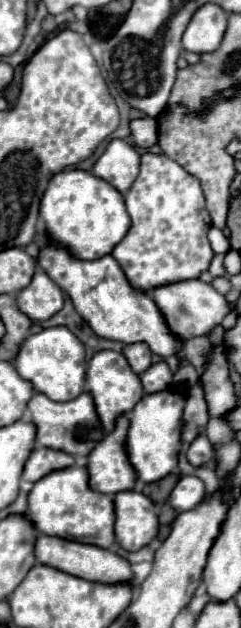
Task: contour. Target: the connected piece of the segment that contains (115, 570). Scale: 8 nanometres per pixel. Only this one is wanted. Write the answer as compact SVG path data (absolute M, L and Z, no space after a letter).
M39 535L37 545L35 545L35 557L37 563L51 565L55 569L61 569L65 573L71 573L75 577L87 579L87 581L97 581L97 583L123 583L123 585L135 585L135 575L131 571L131 565L127 559L123 559L117 553L111 553L109 549L101 549L95 545L83 545L77 541L67 541L61 537L49 537L49 535Z

